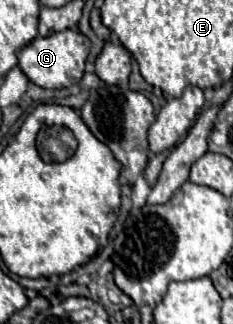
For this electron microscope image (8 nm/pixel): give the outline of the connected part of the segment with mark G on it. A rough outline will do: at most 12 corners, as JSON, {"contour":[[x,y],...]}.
{"contour":[[77,30],[37,36],[17,52],[41,88],[83,76],[89,38]]}

